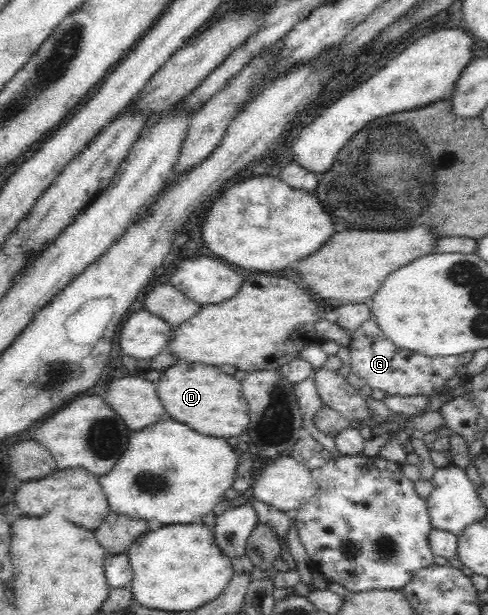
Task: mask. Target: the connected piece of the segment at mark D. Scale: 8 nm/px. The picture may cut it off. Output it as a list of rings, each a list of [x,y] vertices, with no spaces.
[[[181,360],[170,365],[156,384],[156,391],[168,417],[188,425],[201,435],[236,439],[248,431],[249,409],[241,382],[222,372],[219,366],[188,363]]]

